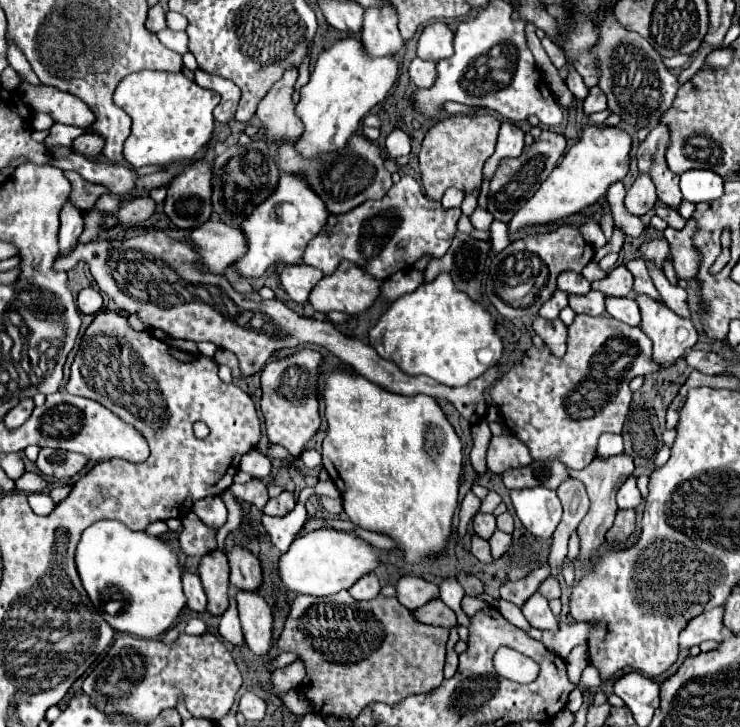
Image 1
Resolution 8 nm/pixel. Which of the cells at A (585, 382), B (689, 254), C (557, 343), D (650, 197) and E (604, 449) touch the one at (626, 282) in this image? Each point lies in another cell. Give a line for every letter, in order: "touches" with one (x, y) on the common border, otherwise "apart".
A: apart
B: apart
C: apart
D: apart
E: apart

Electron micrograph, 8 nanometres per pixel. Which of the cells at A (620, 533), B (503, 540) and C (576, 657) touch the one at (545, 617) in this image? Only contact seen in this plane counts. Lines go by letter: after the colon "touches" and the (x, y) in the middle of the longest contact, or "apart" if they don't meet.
A: apart
B: apart
C: apart

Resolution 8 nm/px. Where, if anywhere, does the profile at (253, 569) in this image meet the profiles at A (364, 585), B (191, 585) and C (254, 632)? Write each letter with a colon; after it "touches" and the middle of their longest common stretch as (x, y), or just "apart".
A: apart
B: apart
C: touches (246, 590)

